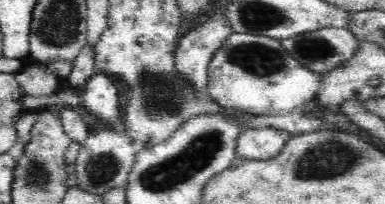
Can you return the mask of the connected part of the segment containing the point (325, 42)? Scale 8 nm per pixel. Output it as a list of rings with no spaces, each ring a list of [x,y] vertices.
[[[335,26],[284,38],[280,43],[299,64],[319,74],[341,66],[359,46],[348,29]]]

